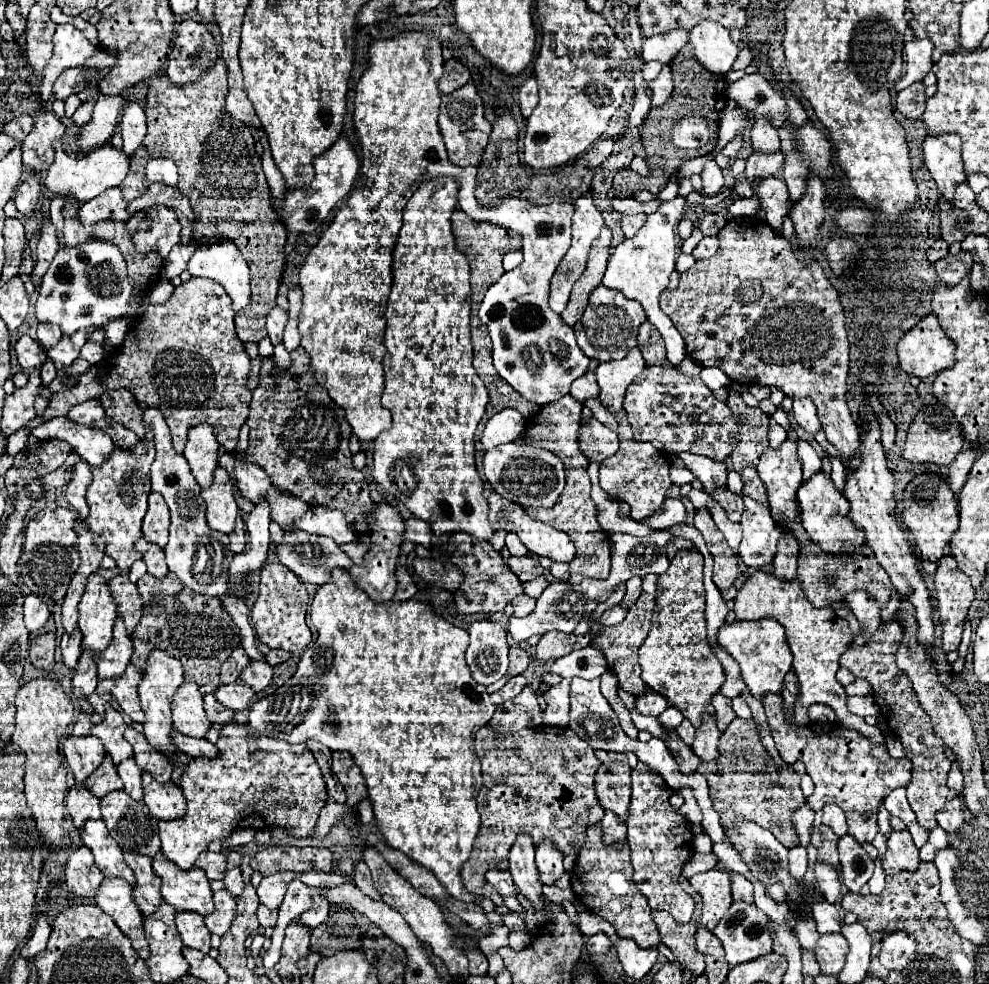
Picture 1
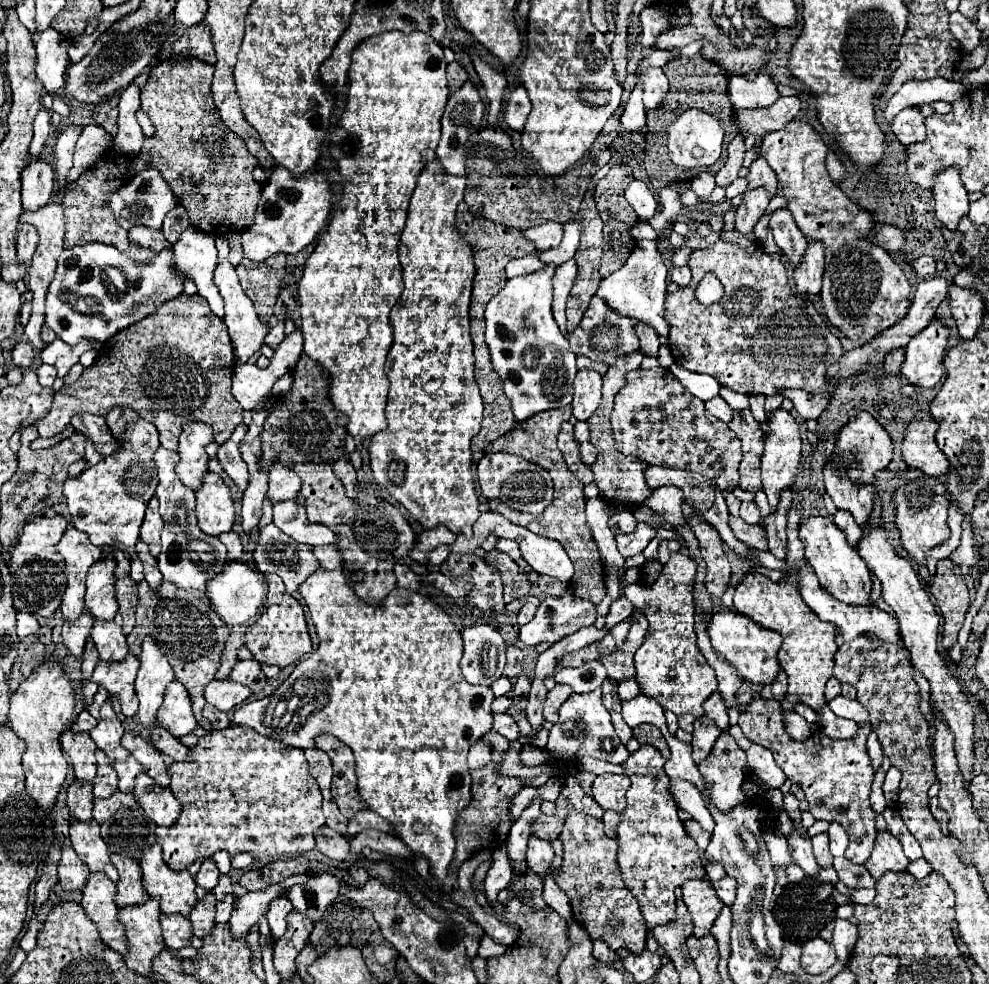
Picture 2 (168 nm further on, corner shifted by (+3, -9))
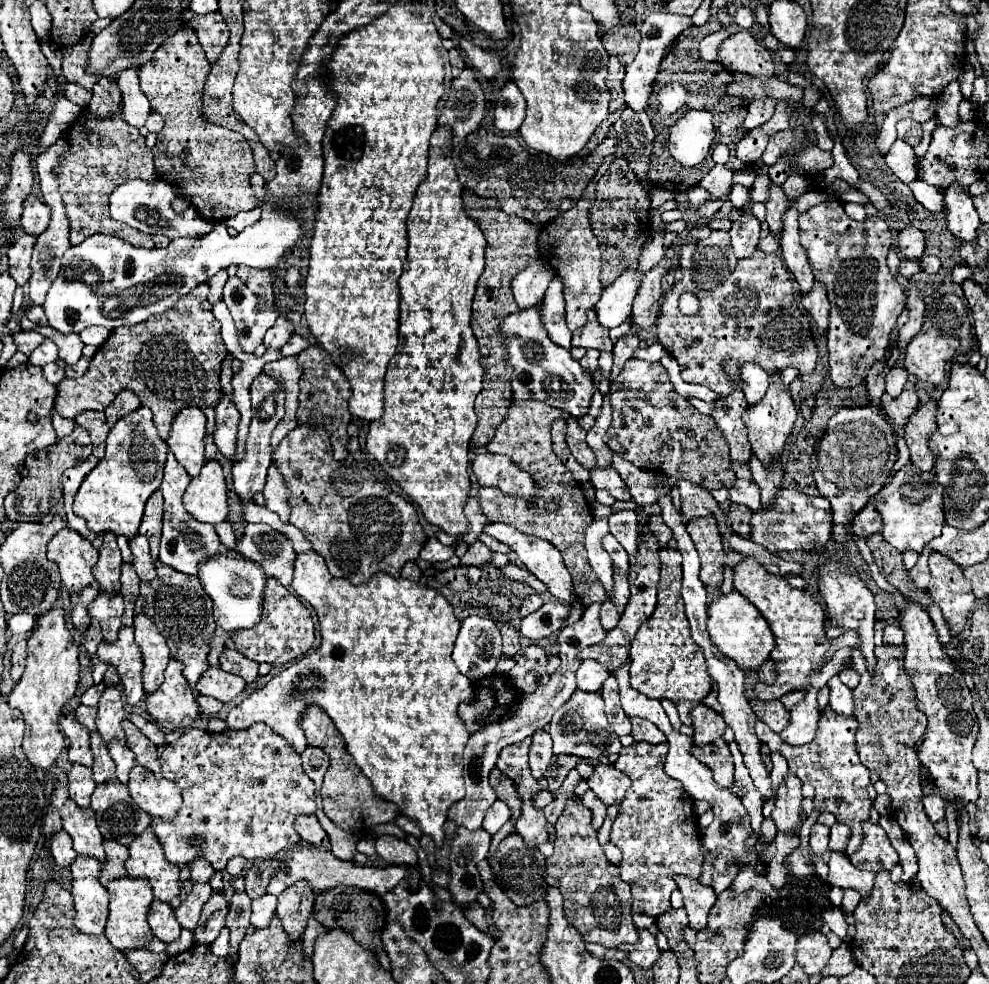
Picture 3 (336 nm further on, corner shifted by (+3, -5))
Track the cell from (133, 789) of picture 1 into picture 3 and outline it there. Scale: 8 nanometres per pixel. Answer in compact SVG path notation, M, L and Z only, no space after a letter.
M108 742L108 752L112 760L116 762L116 778L126 784L128 782L128 772L134 766L134 754L126 746L126 742Z

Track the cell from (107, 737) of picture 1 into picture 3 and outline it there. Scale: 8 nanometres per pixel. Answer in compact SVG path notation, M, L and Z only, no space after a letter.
M110 686L100 696L98 718L96 718L96 726L98 726L98 732L102 734L104 742L108 742L112 738L118 738L118 740L126 738L124 730L120 726L122 720L124 720L124 704L122 704L121 688Z

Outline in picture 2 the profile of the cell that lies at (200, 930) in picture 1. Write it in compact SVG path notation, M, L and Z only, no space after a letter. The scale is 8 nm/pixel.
M180 914L162 916L160 918L160 926L162 926L164 942L166 942L166 946L170 950L182 950L182 948L190 946L190 940L192 940L192 924L188 922L188 918L184 918Z

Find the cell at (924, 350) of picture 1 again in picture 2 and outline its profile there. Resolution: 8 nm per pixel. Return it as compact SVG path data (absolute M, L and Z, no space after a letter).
M932 320L922 332L912 336L904 348L900 374L914 386L932 388L944 376L944 354L948 348L948 328Z

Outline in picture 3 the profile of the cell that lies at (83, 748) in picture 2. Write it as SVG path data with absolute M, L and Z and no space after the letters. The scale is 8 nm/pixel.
M64 712L60 718L62 732L66 734L70 746L68 746L68 760L82 764L82 766L92 766L92 752L90 752L90 730L82 726L74 712Z

